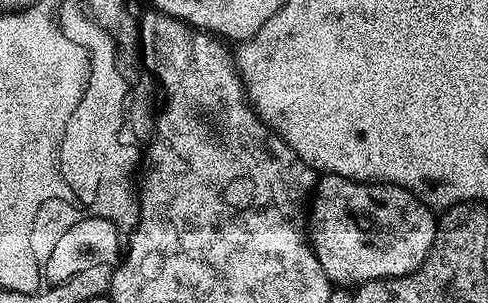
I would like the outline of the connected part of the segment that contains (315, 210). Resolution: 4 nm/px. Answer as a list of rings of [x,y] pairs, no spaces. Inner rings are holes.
[[[322,173],[321,176],[317,178],[312,190],[312,200],[308,205],[308,240],[310,246],[314,249],[316,259],[320,259],[320,267],[324,267],[324,275],[328,275],[328,279],[335,286],[350,285],[349,287],[357,287],[364,284],[365,281],[382,281],[385,277],[403,277],[409,273],[415,273],[424,263],[424,259],[432,247],[435,232],[436,217],[430,206],[425,205],[416,195],[412,195],[410,190],[402,189],[398,185],[363,183],[353,181],[347,177],[341,177],[335,173]]]

